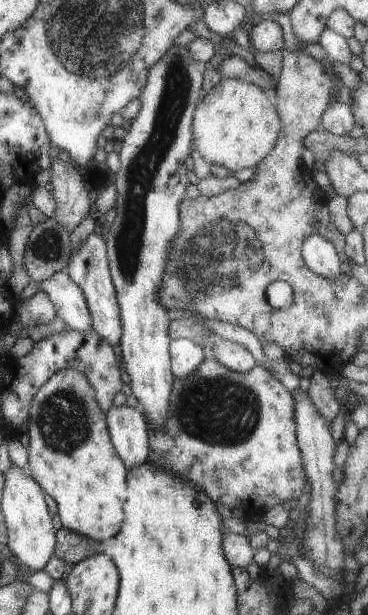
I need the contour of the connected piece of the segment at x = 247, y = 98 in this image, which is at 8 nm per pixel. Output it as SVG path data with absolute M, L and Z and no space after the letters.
M235 78L221 80L199 103L192 125L194 155L230 172L255 168L277 145L283 131L272 93Z

